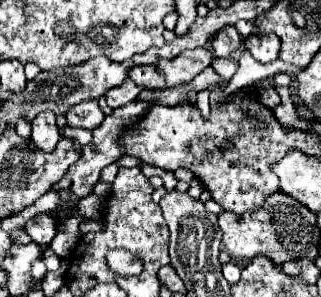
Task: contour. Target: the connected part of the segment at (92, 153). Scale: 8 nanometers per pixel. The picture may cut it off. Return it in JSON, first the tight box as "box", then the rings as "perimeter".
{"box":[60,102,150,198],"perimeter":[[[132,102],[132,104],[126,104],[124,108],[116,108],[110,116],[106,116],[106,120],[100,124],[100,128],[96,128],[96,130],[92,132],[92,136],[94,136],[92,142],[82,148],[80,160],[70,166],[70,170],[64,174],[64,178],[60,180],[60,184],[70,184],[70,192],[72,192],[74,196],[86,198],[86,196],[92,192],[92,188],[96,186],[96,182],[98,182],[98,178],[100,178],[100,172],[102,172],[108,164],[116,162],[118,156],[122,154],[120,144],[118,144],[118,136],[120,136],[120,132],[124,130],[124,126],[134,124],[138,118],[142,118],[142,116],[148,112],[148,108],[150,108],[148,102]]]}

